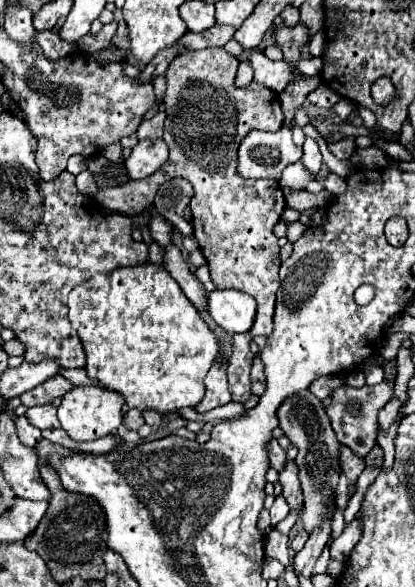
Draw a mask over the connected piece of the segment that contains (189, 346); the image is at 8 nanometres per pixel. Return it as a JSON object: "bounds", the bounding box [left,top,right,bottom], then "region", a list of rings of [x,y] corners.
{"bounds":[67,262,219,412],"region":[[[145,262],[139,266],[117,268],[109,274],[95,274],[91,280],[69,292],[67,306],[69,322],[79,334],[87,356],[85,372],[89,378],[121,392],[131,408],[175,412],[179,408],[193,408],[199,404],[205,392],[203,380],[215,362],[219,342],[163,266]]]}

